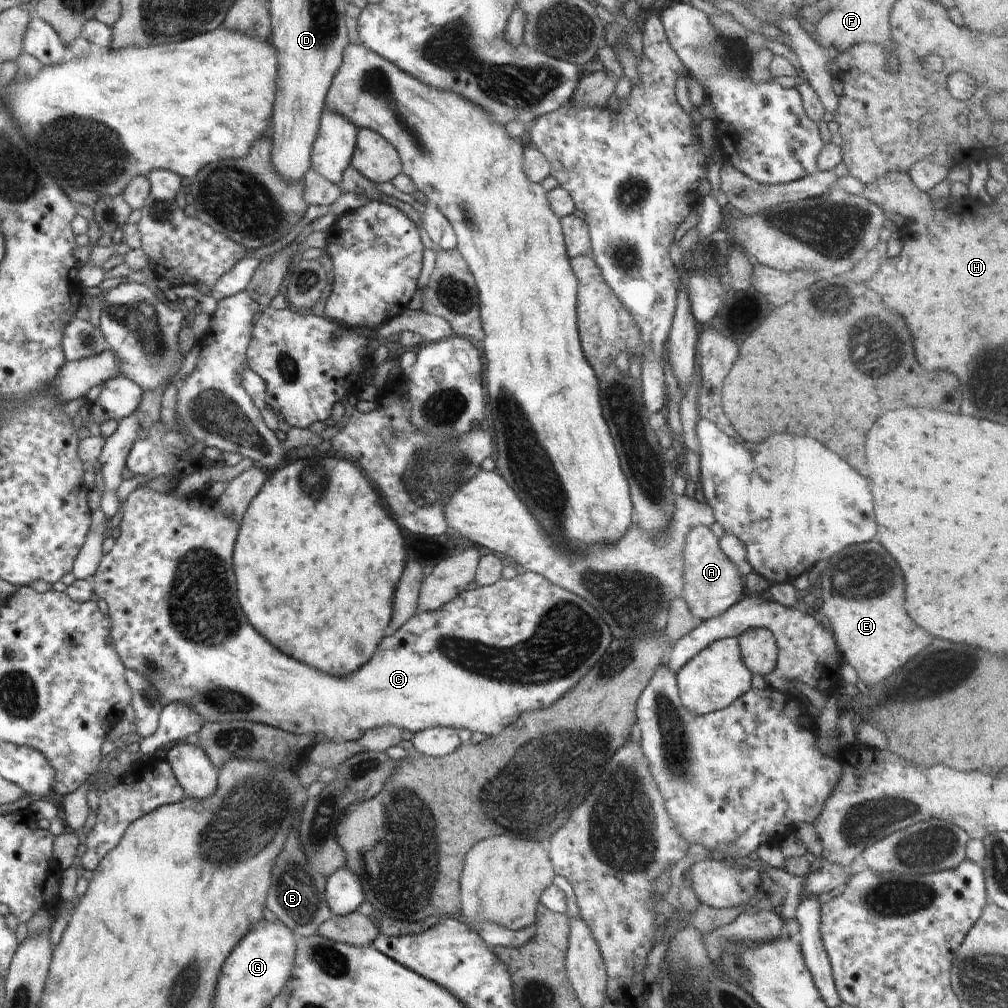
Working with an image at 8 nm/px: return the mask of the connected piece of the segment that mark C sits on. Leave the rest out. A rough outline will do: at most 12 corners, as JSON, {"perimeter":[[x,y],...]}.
{"perimeter":[[138,488],[91,585],[126,668],[314,744],[489,737],[614,637],[526,571],[416,612],[354,674],[238,602],[239,526]]}

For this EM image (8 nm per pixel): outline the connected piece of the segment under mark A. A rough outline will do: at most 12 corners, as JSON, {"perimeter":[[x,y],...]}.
{"perimeter":[[707,526],[688,533],[683,600],[700,622],[747,593]]}

